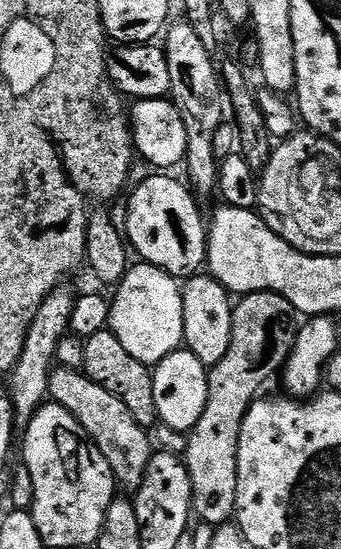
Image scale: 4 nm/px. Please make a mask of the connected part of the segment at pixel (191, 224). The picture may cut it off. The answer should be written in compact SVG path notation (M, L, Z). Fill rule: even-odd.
M153 174L149 176L129 196L129 213L123 220L123 232L131 245L132 251L137 252L142 261L147 264L154 264L161 268L168 276L174 278L188 278L196 276L206 267L207 264L207 220L201 217L199 201L192 191L184 183L172 180L169 174Z

